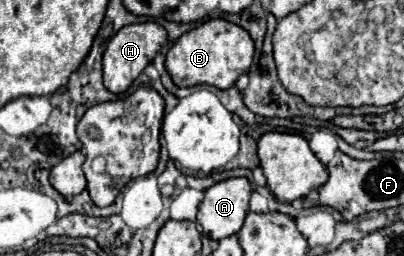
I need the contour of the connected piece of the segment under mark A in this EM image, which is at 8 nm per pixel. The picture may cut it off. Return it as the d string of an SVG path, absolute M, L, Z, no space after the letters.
M230 178L208 188L196 218L204 234L212 240L236 234L246 218L250 194L252 186L246 178Z

